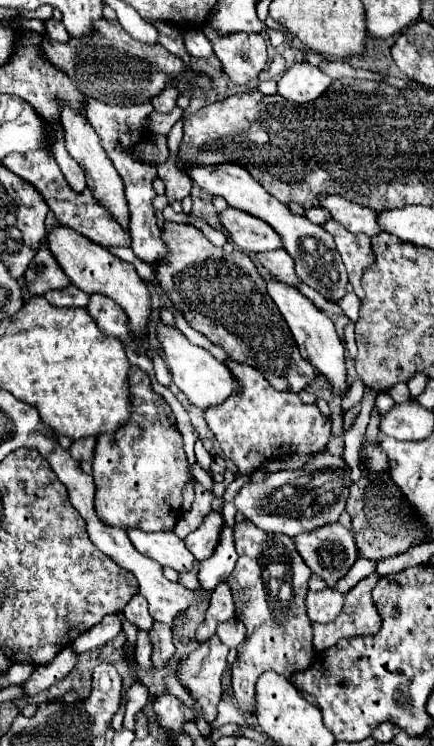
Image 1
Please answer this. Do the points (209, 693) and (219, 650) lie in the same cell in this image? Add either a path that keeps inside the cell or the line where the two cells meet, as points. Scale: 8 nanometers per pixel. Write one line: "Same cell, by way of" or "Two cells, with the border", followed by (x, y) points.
Same cell, by way of (213, 662)

